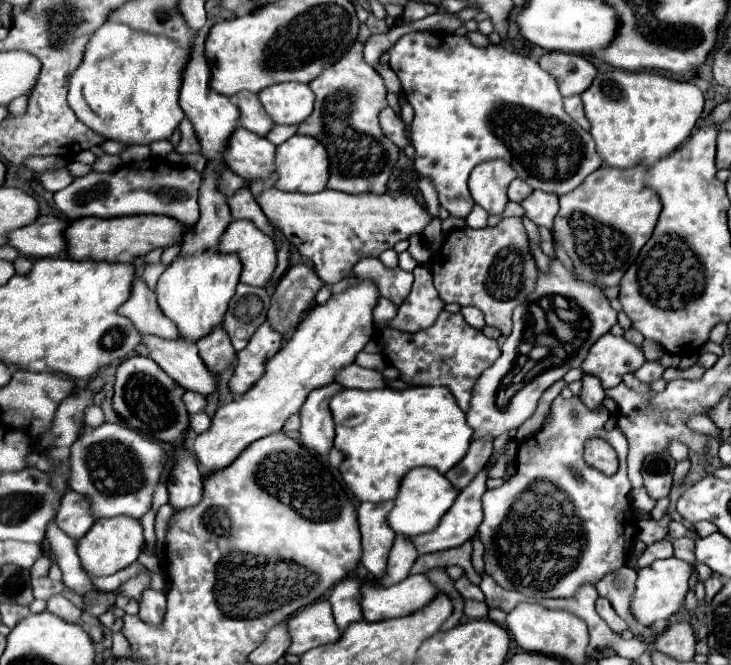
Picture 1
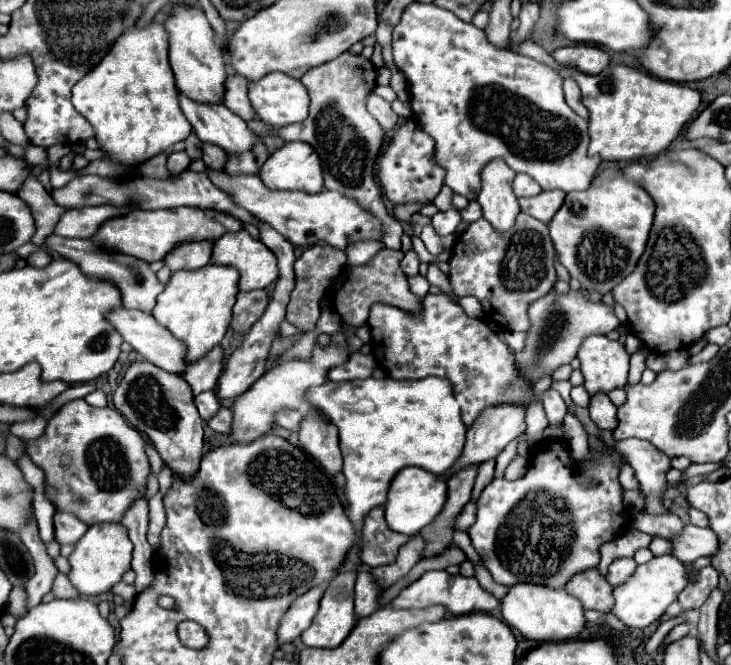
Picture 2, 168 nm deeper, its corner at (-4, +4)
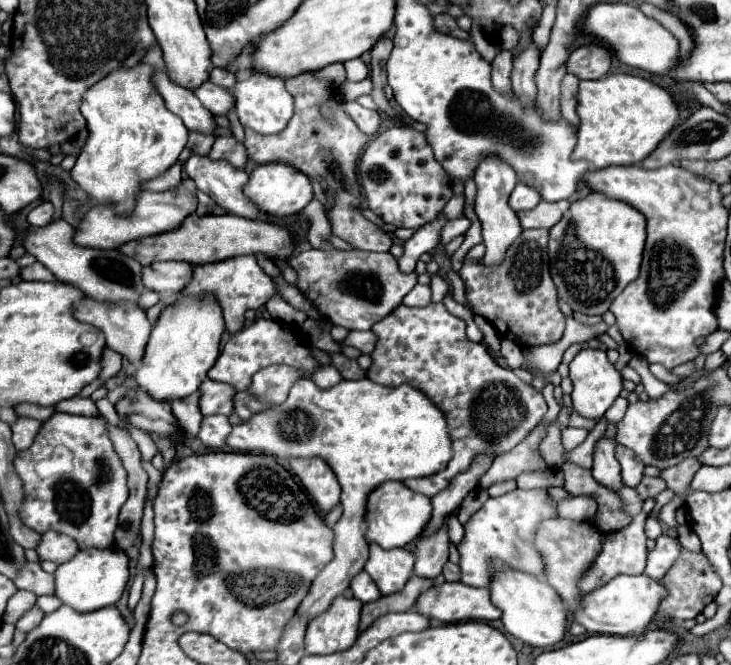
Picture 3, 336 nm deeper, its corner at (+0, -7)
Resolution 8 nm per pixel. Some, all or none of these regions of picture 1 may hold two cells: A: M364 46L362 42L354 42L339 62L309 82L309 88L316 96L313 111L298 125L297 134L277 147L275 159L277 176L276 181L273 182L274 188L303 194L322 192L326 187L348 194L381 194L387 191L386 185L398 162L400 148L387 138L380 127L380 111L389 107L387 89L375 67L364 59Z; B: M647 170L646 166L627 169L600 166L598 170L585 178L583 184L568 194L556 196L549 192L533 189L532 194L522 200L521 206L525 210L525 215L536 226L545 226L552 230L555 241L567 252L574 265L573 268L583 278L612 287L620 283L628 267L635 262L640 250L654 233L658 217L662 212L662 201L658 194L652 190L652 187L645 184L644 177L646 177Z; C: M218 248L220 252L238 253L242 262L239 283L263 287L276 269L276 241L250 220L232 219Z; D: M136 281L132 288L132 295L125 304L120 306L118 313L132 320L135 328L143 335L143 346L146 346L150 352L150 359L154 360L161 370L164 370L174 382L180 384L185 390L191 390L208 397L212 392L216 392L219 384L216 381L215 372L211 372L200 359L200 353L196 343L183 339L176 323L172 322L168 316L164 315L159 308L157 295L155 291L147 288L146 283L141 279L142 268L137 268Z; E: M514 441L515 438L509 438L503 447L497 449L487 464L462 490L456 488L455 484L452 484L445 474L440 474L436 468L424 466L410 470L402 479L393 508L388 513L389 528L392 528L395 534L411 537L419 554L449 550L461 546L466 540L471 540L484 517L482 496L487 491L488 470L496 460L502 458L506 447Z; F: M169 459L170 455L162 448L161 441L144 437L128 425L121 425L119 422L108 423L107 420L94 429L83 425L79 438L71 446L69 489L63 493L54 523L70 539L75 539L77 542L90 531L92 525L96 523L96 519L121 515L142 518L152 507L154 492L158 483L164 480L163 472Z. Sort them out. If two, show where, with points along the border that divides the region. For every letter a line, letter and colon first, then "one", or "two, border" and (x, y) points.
A: two, border (297, 133), (313, 135), (324, 146), (329, 159), (327, 186)
B: two, border (559, 196), (558, 211), (552, 221), (552, 229)
C: one
D: two, border (143, 336), (149, 334), (164, 339), (182, 339)
E: two, border (460, 490), (455, 498), (455, 502), (443, 514), (433, 529), (411, 537)
F: two, border (69, 489), (78, 491), (90, 500), (91, 513), (96, 518)

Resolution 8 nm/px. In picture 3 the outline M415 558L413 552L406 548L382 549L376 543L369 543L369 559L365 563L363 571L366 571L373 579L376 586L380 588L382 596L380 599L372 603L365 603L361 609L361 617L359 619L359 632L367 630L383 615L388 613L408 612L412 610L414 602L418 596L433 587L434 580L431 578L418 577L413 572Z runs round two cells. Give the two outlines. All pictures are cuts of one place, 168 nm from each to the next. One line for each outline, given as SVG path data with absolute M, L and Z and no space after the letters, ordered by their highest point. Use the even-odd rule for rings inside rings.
M369 543L369 559L366 571L380 588L382 596L401 591L413 573L415 558L406 548L382 549L376 543Z
M414 572L411 573L408 582L404 584L401 591L384 595L372 603L363 604L359 619L359 632L367 630L376 619L383 617L383 615L412 610L418 596L423 591L427 591L427 589L433 587L432 585L434 585L433 579L418 577Z

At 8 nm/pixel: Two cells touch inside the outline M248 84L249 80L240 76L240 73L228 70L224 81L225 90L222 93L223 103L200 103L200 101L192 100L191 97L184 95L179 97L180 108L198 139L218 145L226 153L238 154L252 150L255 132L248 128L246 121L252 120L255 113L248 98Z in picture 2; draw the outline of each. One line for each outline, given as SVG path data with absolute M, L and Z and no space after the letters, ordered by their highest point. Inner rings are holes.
M228 70L224 81L225 90L222 93L225 107L245 121L250 121L255 117L248 98L248 84L249 80L244 76L240 76L240 73Z
M184 95L179 97L179 102L188 123L202 142L216 144L226 153L252 150L255 132L223 103L200 103Z

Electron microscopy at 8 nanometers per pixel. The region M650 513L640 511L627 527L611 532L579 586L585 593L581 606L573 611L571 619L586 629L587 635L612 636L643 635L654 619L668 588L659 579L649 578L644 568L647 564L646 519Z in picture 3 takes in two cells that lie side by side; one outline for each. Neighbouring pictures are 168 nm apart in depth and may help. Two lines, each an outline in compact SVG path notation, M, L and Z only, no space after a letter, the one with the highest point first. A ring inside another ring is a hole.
M640 511L637 516L631 520L627 527L616 532L611 532L604 541L604 545L596 556L595 562L590 567L588 573L580 580L579 586L585 594L592 592L604 586L605 583L615 579L617 575L641 575L647 564L647 534L644 533L646 519L650 513Z
M617 575L599 589L585 594L581 606L573 611L571 619L586 629L587 635L603 634L612 636L643 635L654 619L661 600L668 595L668 588L659 579L641 575Z

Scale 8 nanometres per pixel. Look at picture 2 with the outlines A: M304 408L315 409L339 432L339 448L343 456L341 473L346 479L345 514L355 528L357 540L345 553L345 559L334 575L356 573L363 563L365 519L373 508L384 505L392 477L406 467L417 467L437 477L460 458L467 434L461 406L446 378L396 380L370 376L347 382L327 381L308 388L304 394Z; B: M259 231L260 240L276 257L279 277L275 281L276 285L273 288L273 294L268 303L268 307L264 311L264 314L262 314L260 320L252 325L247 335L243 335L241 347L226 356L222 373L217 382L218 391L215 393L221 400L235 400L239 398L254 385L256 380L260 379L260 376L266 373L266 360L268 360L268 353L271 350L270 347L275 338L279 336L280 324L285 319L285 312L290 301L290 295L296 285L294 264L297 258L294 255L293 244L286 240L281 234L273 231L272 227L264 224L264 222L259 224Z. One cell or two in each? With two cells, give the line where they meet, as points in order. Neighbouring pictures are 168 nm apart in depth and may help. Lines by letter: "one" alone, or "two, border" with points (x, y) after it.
A: one
B: one

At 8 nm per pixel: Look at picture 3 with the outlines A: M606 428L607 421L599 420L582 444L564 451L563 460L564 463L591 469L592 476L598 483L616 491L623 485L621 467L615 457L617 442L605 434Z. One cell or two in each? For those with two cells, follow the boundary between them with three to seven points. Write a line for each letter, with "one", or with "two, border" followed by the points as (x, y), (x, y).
A: two, border (604, 433), (595, 442), (591, 468)

